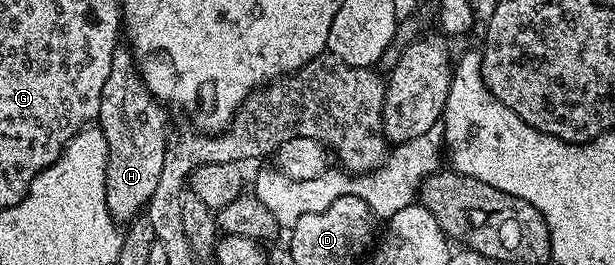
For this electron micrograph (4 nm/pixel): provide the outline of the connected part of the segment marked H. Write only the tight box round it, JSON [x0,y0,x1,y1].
[96,45,167,225]

